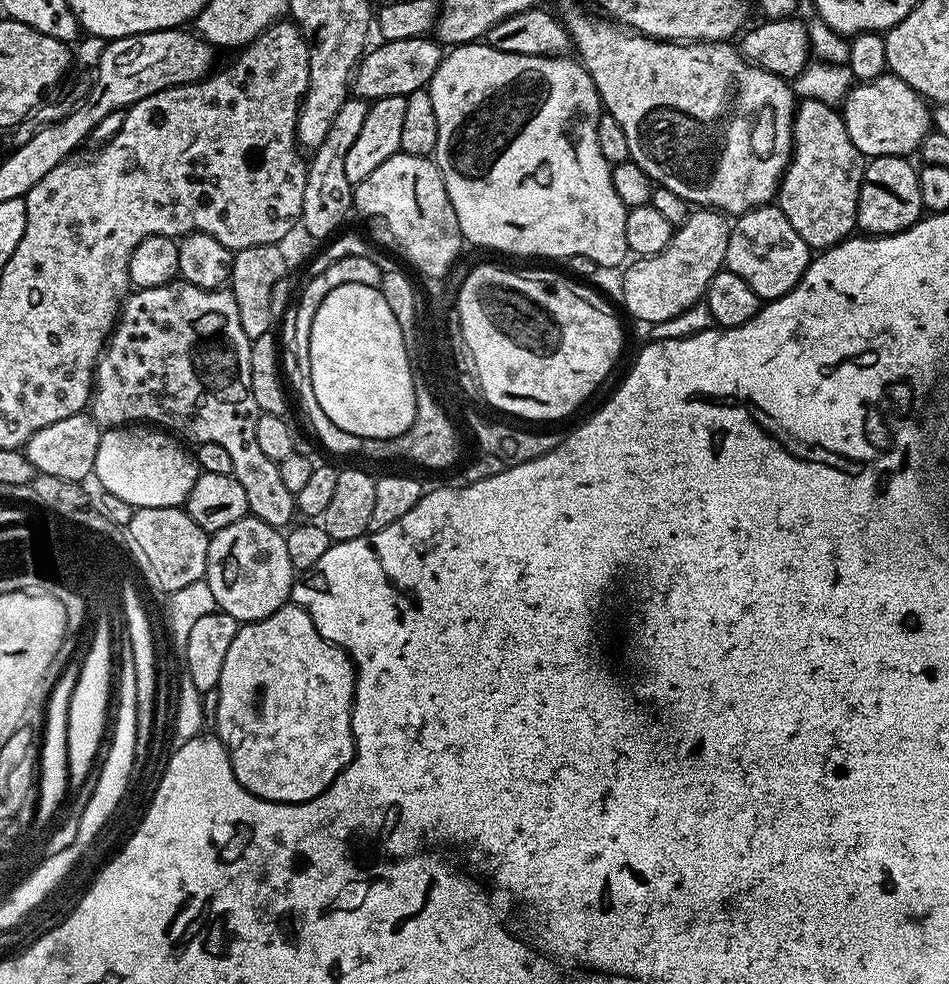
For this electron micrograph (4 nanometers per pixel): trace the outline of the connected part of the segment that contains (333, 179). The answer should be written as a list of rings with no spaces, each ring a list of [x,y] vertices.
[[[350,98],[342,102],[342,110],[338,110],[334,122],[330,122],[330,130],[326,130],[326,138],[311,153],[307,161],[308,173],[306,174],[306,190],[302,194],[302,214],[300,223],[304,224],[318,242],[324,239],[343,222],[354,208],[354,186],[346,178],[346,153],[354,141],[358,139],[358,133],[362,131],[362,125],[366,122],[369,101],[359,98]]]

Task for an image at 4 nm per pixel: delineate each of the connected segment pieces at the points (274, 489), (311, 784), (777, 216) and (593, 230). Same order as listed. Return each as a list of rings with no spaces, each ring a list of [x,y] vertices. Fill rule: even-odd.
[[[179,278],[162,286],[138,288],[124,297],[116,327],[96,360],[92,373],[92,397],[88,399],[86,412],[104,430],[129,422],[147,422],[185,441],[194,440],[197,445],[218,443],[230,454],[233,463],[231,475],[235,476],[242,490],[246,490],[249,513],[271,528],[280,530],[291,525],[291,516],[296,512],[296,497],[286,490],[280,466],[266,458],[258,447],[261,410],[252,393],[251,357],[252,341],[238,322],[238,306],[231,291],[199,288]]]
[[[289,602],[283,604],[278,610],[274,610],[274,614],[266,618],[241,623],[234,634],[234,642],[230,642],[230,650],[226,650],[226,658],[222,658],[222,674],[214,689],[214,695],[216,695],[214,732],[219,736],[228,752],[234,770],[234,778],[238,778],[238,782],[247,792],[252,792],[255,796],[261,796],[263,800],[273,803],[307,803],[314,797],[323,795],[325,789],[331,787],[333,781],[339,779],[340,773],[347,769],[349,762],[356,754],[356,740],[352,736],[352,699],[355,693],[356,666],[352,663],[351,656],[337,644],[331,644],[326,638],[322,638],[310,614],[299,604]]]
[[[766,203],[761,208],[743,212],[731,221],[724,268],[738,274],[738,278],[746,278],[746,282],[750,282],[754,294],[758,294],[761,301],[776,300],[787,294],[802,278],[808,268],[809,259],[808,244],[798,238],[794,226],[790,226],[786,214],[782,214],[778,206]]]
[[[487,42],[455,45],[445,55],[438,70],[434,70],[432,81],[426,85],[430,98],[434,101],[434,114],[438,118],[438,146],[434,159],[446,182],[446,194],[450,198],[450,206],[454,206],[461,237],[467,243],[469,240],[480,248],[493,248],[496,252],[513,252],[516,256],[581,256],[590,258],[590,262],[594,262],[597,269],[619,269],[630,256],[626,242],[628,209],[624,207],[622,198],[618,198],[614,190],[612,169],[608,160],[602,158],[602,149],[598,147],[598,122],[602,115],[600,95],[584,65],[575,59],[568,59],[567,55],[510,54],[491,48]]]

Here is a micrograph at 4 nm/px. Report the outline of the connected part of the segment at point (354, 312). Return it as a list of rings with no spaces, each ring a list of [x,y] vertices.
[[[368,282],[343,284],[322,298],[318,314],[314,314],[314,322],[310,326],[308,379],[314,390],[315,407],[320,407],[324,420],[334,422],[334,426],[338,426],[338,430],[346,430],[346,434],[385,440],[410,430],[416,417],[416,395],[407,358],[406,328],[400,325],[400,316],[391,308],[385,293],[374,287]]]

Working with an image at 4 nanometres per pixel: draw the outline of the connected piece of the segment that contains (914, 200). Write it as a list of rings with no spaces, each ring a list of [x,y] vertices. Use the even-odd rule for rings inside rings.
[[[873,156],[865,163],[856,211],[856,227],[861,233],[869,236],[889,236],[914,226],[917,220],[921,219],[925,207],[922,202],[922,190],[918,186],[920,174],[917,165],[912,165],[912,162],[903,156]]]

